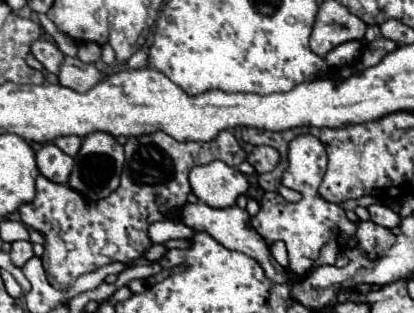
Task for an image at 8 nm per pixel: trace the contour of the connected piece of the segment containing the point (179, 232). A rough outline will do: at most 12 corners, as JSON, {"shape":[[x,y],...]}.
{"shape":[[170,219],[156,221],[148,229],[152,243],[192,237],[194,231]]}

